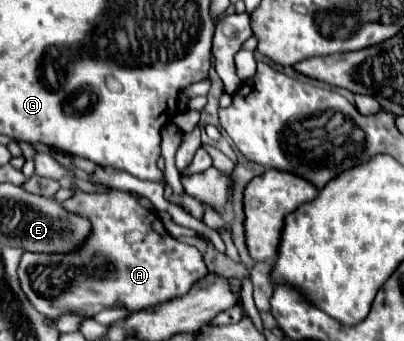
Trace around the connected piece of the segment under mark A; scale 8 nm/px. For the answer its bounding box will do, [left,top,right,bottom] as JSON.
[19,187,209,317]

